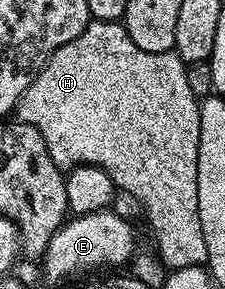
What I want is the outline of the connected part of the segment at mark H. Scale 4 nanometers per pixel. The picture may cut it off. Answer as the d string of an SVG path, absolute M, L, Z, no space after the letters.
M94 19L68 45L56 49L52 57L44 65L41 73L32 81L30 88L25 91L16 104L16 115L21 122L32 125L44 137L44 145L48 145L48 153L52 161L63 169L78 167L81 163L96 165L112 177L115 188L119 192L127 191L136 202L142 203L142 211L150 222L150 231L154 234L154 243L158 246L157 258L163 268L175 271L176 269L188 269L189 267L201 267L208 260L208 244L204 241L204 229L202 228L202 214L198 208L198 150L200 149L200 99L192 93L188 86L187 64L182 62L174 51L164 53L148 53L128 37L125 26L121 22L109 23L103 19Z

